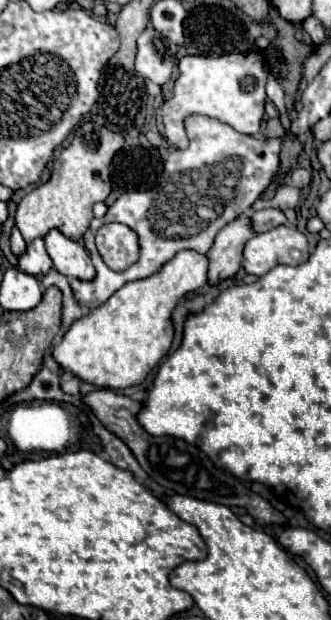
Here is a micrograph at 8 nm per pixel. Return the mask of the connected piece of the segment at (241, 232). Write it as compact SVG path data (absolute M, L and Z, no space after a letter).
M242 215L240 219L228 223L216 239L214 245L208 251L208 283L216 285L224 279L232 279L240 271L242 261L242 249L244 243L252 237L250 219Z

